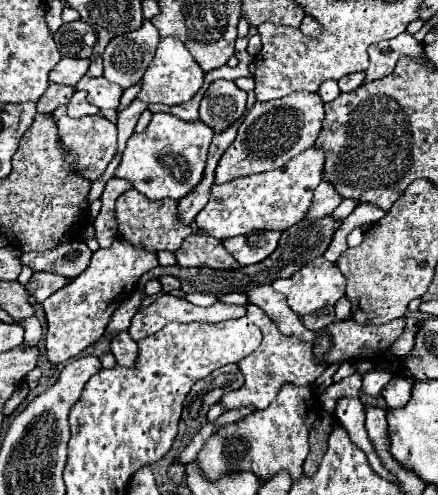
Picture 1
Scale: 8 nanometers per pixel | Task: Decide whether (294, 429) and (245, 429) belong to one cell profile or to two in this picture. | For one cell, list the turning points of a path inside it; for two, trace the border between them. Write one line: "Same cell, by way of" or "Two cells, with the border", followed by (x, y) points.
Same cell, by way of (265, 437)

